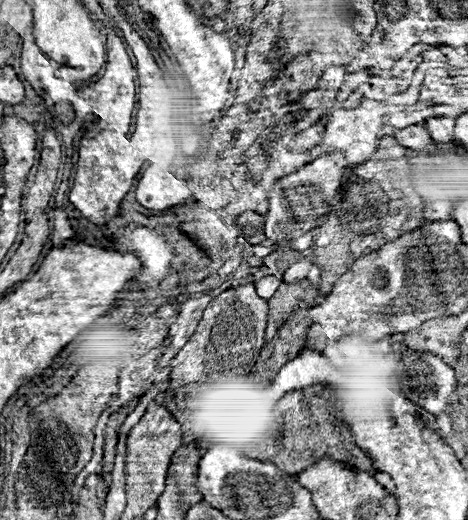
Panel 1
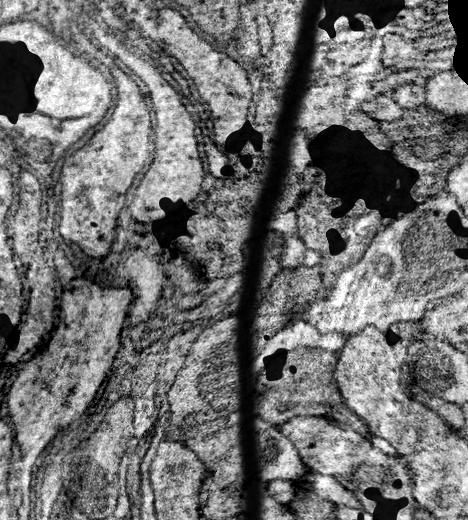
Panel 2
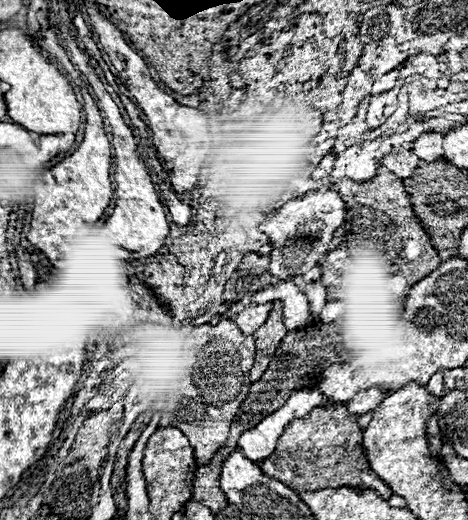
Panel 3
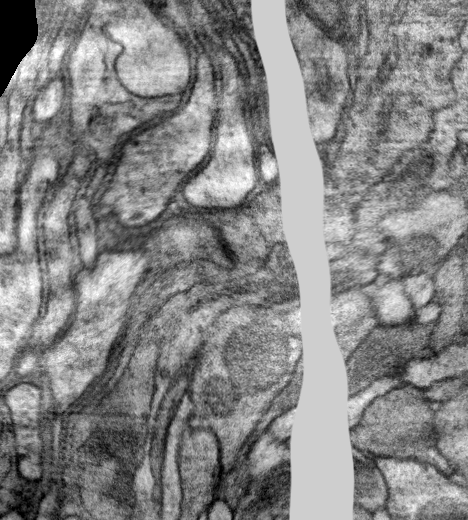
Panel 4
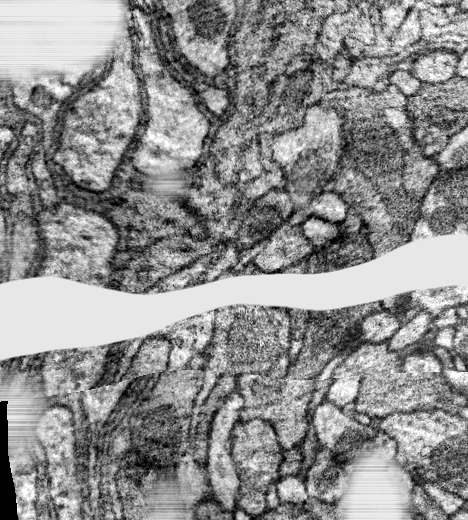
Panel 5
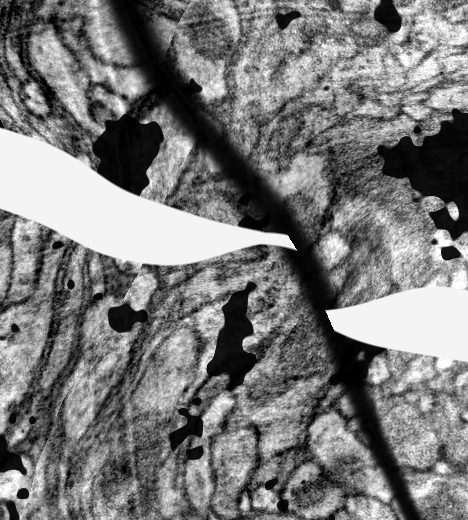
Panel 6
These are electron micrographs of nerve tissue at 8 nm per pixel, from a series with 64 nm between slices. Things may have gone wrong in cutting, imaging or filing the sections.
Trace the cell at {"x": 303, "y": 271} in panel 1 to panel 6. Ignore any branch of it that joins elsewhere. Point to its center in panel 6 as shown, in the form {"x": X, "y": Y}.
{"x": 330, "y": 251}

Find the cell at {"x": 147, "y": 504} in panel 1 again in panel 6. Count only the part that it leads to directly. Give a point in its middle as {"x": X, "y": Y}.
{"x": 235, "y": 461}

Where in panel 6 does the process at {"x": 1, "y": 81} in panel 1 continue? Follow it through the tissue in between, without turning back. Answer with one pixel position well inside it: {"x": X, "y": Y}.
{"x": 36, "y": 103}

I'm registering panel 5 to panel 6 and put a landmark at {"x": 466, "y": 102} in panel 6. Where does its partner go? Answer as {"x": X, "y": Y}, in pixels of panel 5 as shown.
{"x": 449, "y": 74}

